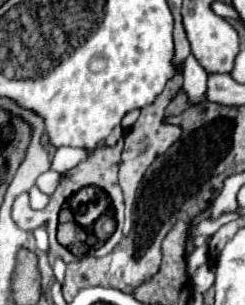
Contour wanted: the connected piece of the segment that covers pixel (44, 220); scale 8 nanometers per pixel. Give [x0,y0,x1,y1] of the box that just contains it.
[36,140,125,262]

